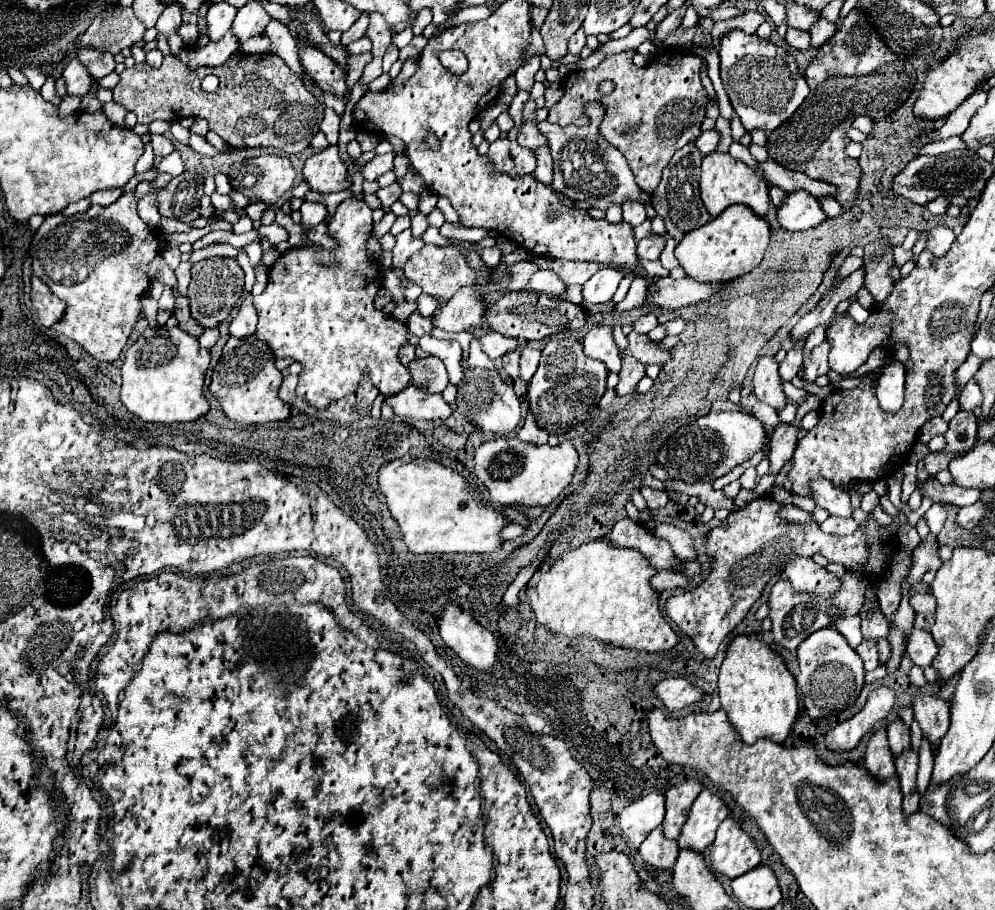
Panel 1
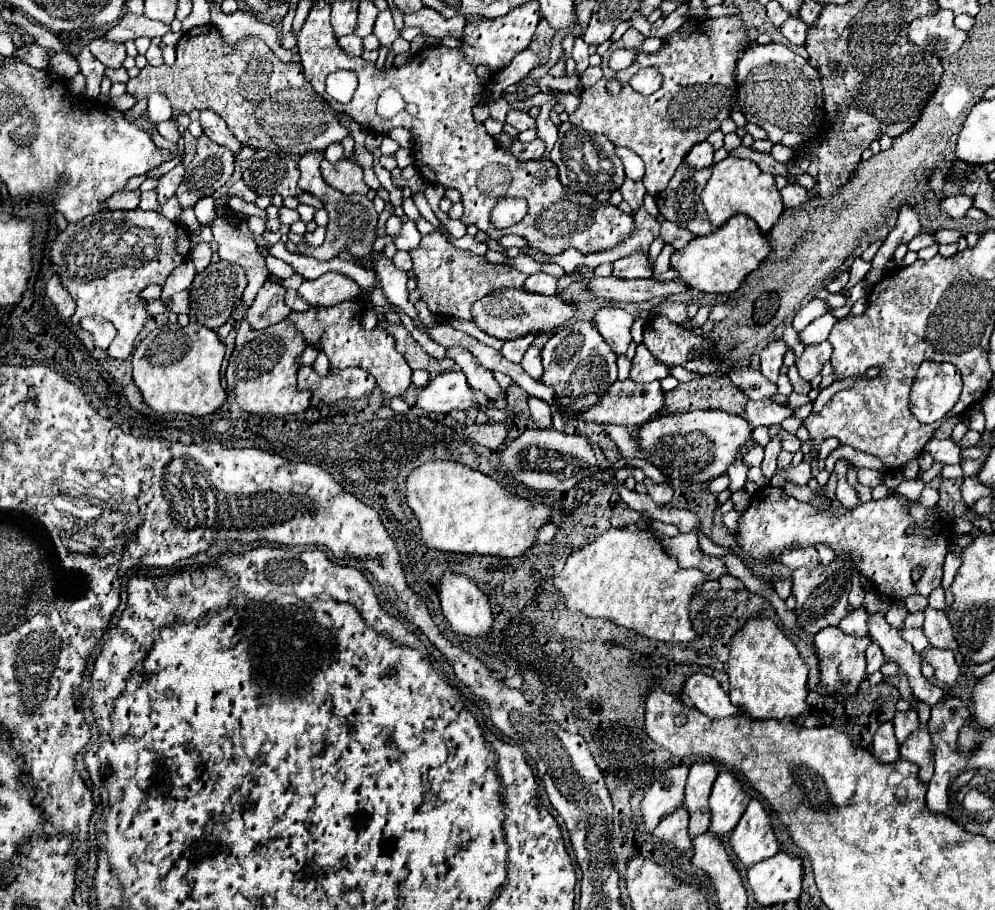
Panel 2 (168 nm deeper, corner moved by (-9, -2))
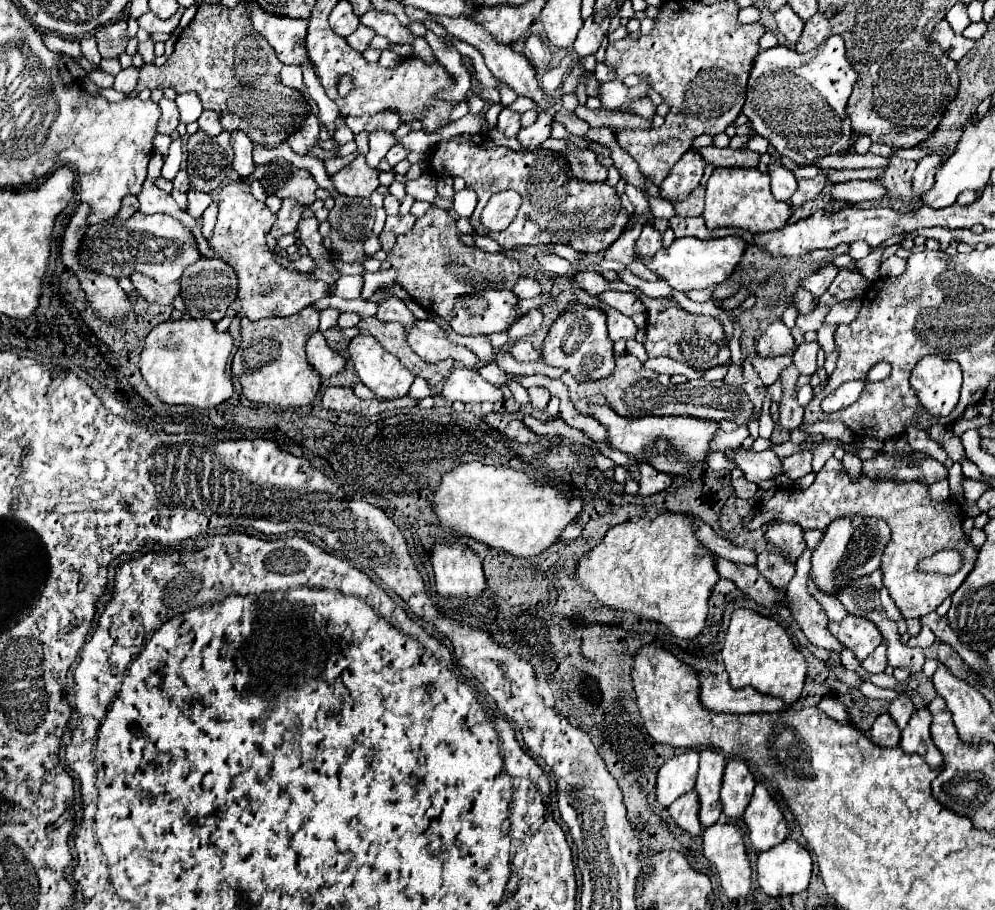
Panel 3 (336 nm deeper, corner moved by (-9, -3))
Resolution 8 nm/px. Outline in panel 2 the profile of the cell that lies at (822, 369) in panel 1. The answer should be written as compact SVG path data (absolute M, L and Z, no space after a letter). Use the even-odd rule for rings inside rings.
M822 341L818 345L806 345L804 353L796 359L800 377L812 381L812 377L816 377L822 371L822 365L830 361L830 355L832 355L832 347L828 341Z

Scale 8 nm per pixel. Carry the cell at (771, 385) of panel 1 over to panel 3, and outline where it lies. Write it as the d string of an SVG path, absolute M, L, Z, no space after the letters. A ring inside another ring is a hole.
M772 322L758 338L756 350L760 356L790 356L794 352L794 338L784 322Z

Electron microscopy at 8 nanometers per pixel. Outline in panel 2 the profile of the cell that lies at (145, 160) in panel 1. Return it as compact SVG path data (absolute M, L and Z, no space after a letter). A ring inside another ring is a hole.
M159 92L153 93L148 97L149 119L154 124L172 118L172 108L167 97Z

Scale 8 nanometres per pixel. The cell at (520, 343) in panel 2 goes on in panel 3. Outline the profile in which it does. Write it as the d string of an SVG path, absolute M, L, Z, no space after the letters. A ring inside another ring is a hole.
M530 310L528 314L524 314L516 324L510 326L508 330L508 338L510 338L510 344L514 340L522 340L522 338L528 338L532 336L542 324L542 312L540 310Z

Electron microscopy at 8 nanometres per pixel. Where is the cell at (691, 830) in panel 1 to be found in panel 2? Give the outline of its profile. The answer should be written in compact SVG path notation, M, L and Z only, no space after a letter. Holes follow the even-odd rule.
M726 769L720 771L710 795L710 809L712 809L710 833L720 837L730 833L740 821L740 815L746 811L748 803L750 795L744 791L740 779Z

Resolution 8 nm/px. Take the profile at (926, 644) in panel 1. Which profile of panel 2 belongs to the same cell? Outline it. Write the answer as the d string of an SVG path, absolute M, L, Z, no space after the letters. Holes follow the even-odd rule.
M928 649L926 653L926 659L928 663L936 669L934 677L942 683L946 683L950 689L956 689L960 685L960 679L962 679L962 671L960 667L956 665L956 659L954 659L954 653L950 649Z

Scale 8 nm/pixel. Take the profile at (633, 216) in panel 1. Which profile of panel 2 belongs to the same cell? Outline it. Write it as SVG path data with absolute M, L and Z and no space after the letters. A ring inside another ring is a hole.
M624 179L624 183L622 183L622 187L620 187L620 193L622 193L622 197L624 197L624 201L626 203L630 203L632 205L632 209L636 211L640 205L642 205L642 201L644 201L644 195L646 195L646 189L644 189L644 185L642 185L642 181L632 181L632 179Z

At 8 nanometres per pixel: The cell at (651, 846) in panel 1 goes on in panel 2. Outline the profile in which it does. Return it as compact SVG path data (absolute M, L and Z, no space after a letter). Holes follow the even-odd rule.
M678 807L678 811L666 815L654 829L654 837L678 847L680 851L692 849L692 839L688 837L688 811Z

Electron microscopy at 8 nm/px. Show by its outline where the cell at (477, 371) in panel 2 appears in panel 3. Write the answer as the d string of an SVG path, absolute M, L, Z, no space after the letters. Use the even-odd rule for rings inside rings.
M418 320L418 330L408 330L408 344L426 362L452 358L466 368L480 368L480 358L470 348L448 340L446 332L434 320Z

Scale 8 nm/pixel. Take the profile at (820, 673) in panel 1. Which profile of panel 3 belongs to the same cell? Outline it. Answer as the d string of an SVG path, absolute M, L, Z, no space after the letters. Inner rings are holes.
M850 614L842 622L828 622L828 630L848 650L852 650L858 660L864 660L882 642L878 628L874 628L870 620L850 616Z

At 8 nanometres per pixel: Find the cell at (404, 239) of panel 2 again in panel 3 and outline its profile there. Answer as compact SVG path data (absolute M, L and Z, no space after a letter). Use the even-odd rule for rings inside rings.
M408 214L408 216L388 216L388 218L386 218L384 232L392 232L392 234L396 234L396 236L406 234L406 232L410 232L410 228L414 226L414 222L416 222L416 218L414 218L412 214Z

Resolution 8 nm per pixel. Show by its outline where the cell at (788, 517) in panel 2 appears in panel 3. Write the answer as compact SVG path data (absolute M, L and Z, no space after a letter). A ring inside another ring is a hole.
M830 458L824 468L816 474L816 480L806 490L776 490L774 496L766 498L758 506L760 512L774 510L776 518L782 522L792 522L802 526L804 530L826 530L832 520L838 516L874 516L882 518L890 526L890 542L882 554L880 570L882 582L890 592L890 598L896 602L904 618L920 618L932 610L936 610L948 596L956 592L962 580L970 574L976 560L976 548L962 532L964 512L960 504L954 500L934 502L928 496L928 488L924 484L912 482L894 482L894 480L878 480L860 476L858 482L852 482L844 472L842 462ZM940 550L958 550L962 554L962 568L956 574L922 574L916 570L918 560L932 556Z

